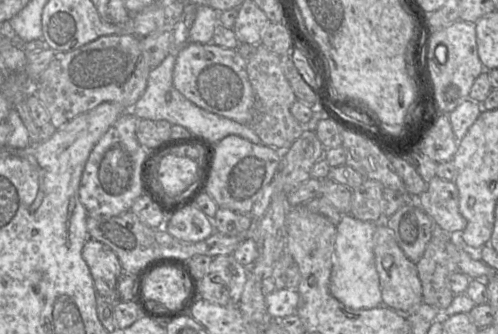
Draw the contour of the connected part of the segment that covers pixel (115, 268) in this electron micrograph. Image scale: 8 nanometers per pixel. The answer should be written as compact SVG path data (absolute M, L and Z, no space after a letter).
M89 238L82 249L82 257L89 267L98 295L115 305L117 280L123 272L117 255L102 242Z

